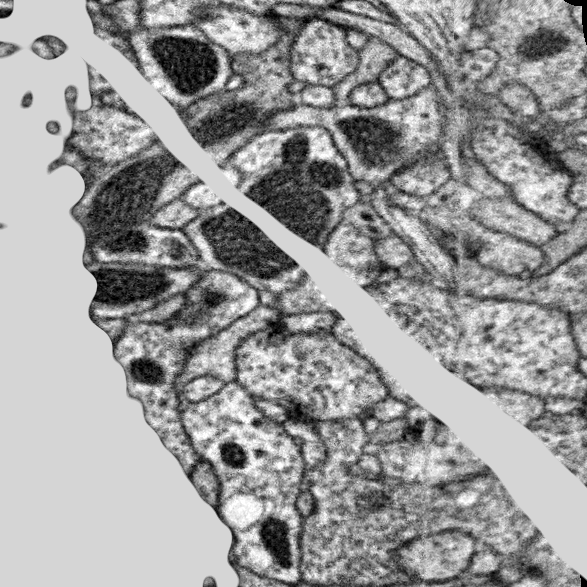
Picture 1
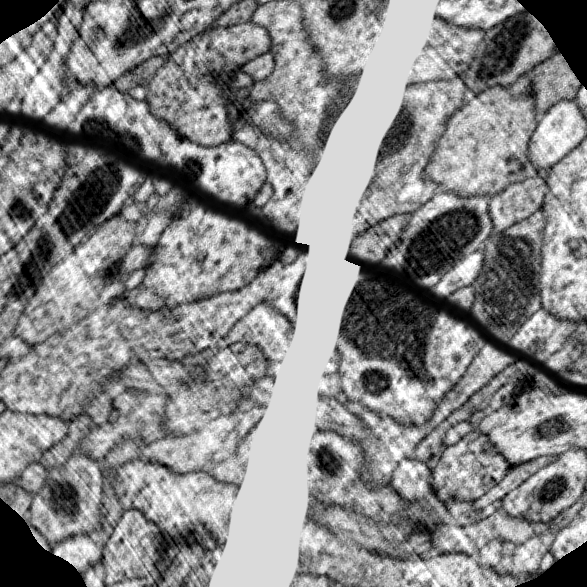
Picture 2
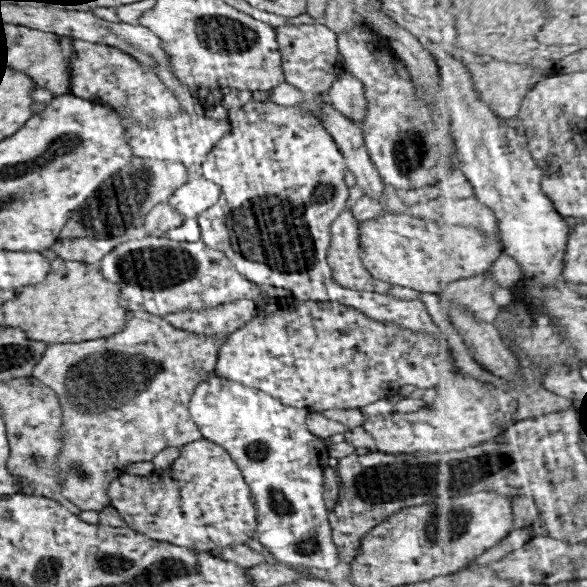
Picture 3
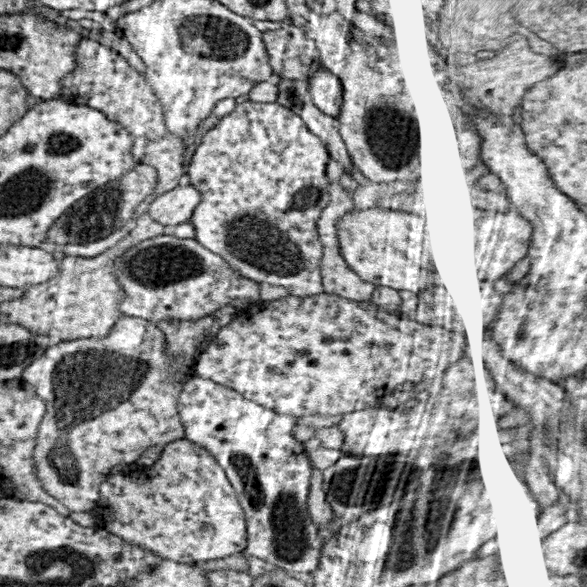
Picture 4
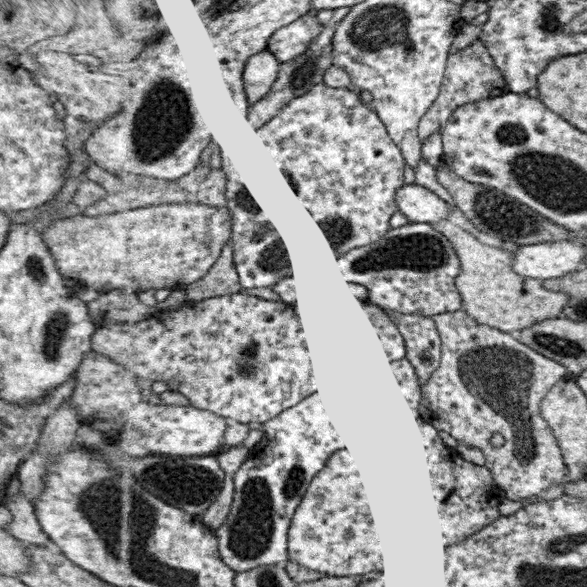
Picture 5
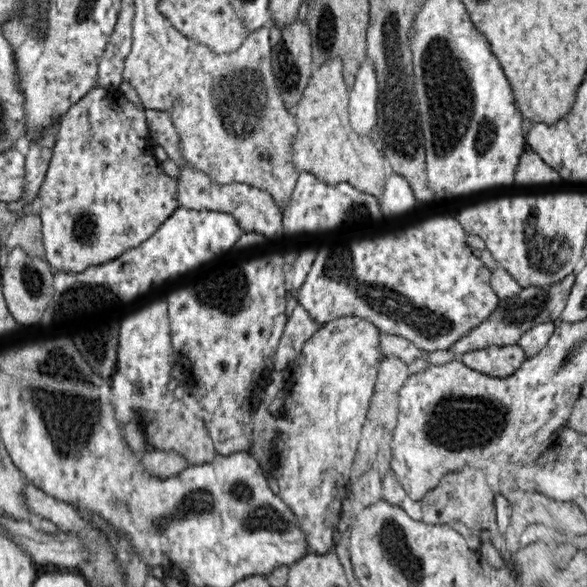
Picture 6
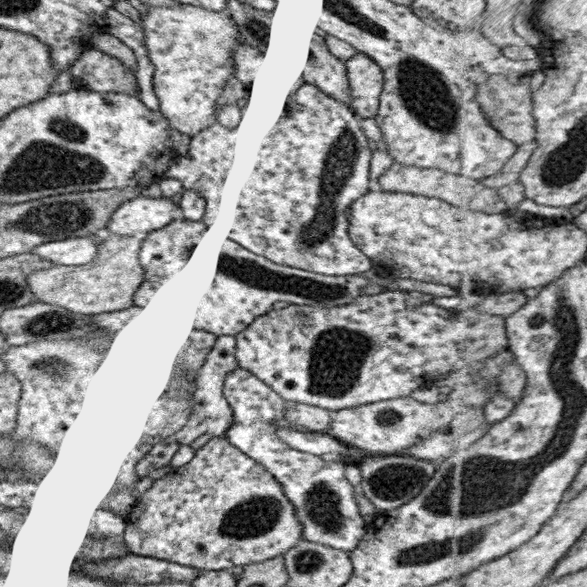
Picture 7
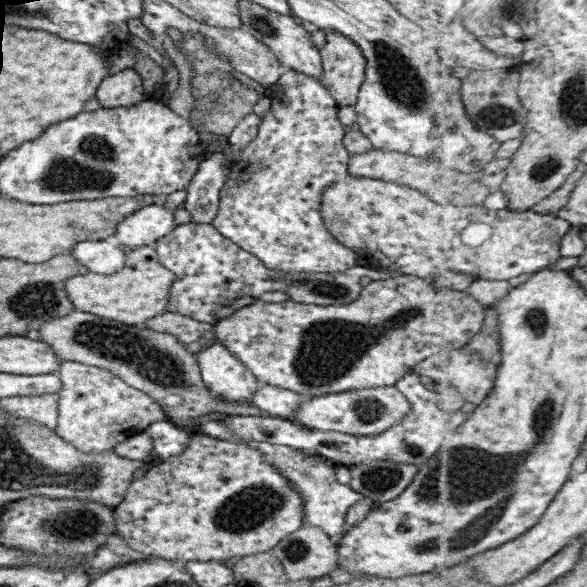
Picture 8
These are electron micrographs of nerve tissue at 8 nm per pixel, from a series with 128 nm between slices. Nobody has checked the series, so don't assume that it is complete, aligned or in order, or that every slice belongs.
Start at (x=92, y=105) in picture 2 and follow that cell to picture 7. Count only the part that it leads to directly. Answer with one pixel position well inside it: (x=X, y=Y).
(x=325, y=501)

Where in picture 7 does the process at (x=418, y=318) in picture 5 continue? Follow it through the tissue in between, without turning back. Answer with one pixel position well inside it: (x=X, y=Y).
(x=210, y=414)

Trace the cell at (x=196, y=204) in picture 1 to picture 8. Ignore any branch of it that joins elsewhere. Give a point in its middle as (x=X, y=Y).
(x=146, y=226)

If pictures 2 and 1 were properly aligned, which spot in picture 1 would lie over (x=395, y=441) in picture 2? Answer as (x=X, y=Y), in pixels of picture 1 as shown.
(x=356, y=126)

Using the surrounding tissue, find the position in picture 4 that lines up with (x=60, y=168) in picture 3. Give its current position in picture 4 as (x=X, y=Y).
(x=47, y=171)

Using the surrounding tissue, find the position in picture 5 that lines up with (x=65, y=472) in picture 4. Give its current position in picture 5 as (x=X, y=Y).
(x=523, y=465)

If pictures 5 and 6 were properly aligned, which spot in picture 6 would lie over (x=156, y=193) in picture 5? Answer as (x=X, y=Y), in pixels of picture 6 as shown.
(x=377, y=405)

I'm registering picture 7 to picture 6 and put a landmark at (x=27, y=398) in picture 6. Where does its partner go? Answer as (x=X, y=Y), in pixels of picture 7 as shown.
(x=470, y=536)

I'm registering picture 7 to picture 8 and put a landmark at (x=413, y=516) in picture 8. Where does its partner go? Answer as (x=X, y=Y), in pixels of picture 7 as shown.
(x=425, y=521)

